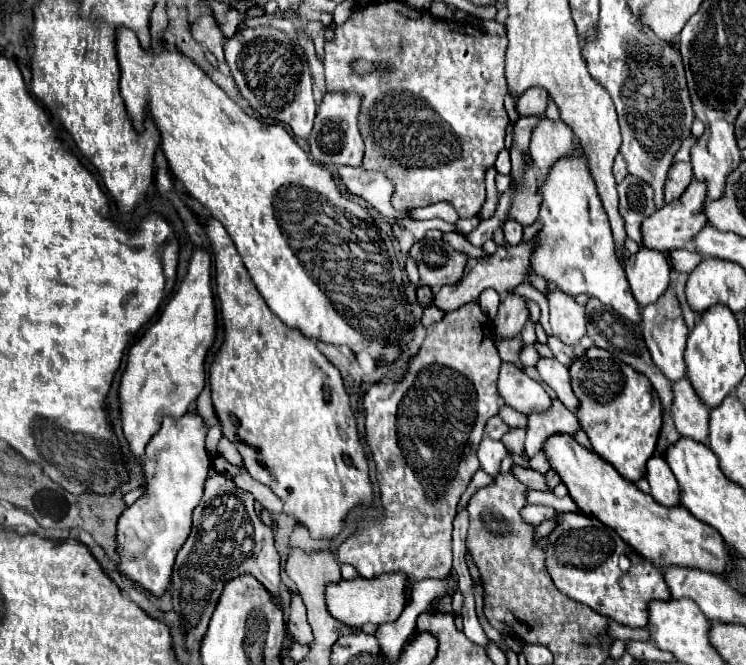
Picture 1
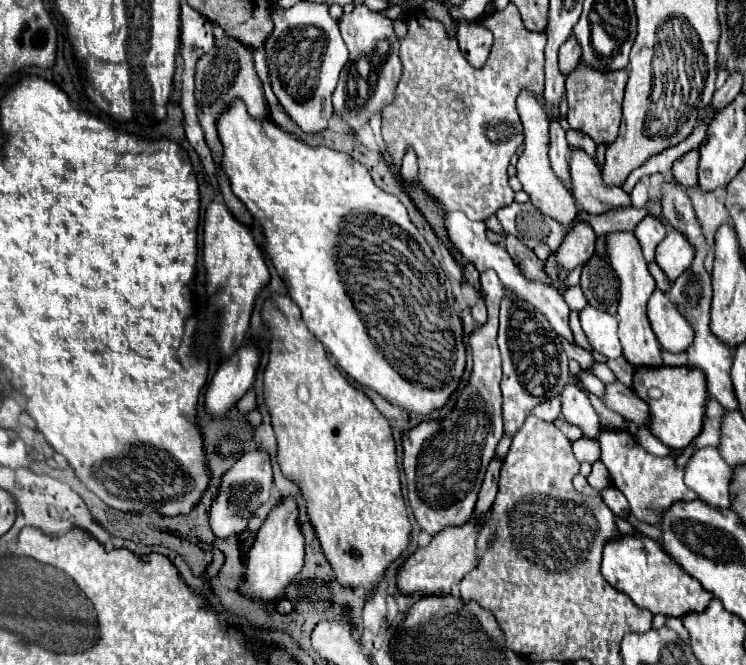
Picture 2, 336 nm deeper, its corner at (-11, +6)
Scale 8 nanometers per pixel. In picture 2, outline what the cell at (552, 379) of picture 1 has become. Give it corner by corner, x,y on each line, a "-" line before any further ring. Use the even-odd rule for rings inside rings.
620,382
606,384
602,402
610,410
618,412
622,418
636,422
638,426
646,426
646,422
648,422
648,404
642,402
628,386
624,386

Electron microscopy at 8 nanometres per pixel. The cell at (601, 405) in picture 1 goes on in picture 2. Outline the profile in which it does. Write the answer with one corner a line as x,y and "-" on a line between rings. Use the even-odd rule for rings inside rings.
660,366
660,368
636,368
632,390
644,398
650,406
648,430
668,448
682,450
686,448
696,434
700,434
700,422
704,418
704,398
706,382
704,374
692,366

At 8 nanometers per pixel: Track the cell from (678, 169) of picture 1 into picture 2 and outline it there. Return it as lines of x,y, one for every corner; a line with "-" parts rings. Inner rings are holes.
690,150
688,154
684,154
682,158
678,158
674,162
672,174
682,186
686,186
686,188
696,186
696,182
698,182
698,160
700,160
698,150

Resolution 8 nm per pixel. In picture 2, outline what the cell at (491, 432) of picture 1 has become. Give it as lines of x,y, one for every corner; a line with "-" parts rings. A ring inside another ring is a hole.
552,398
552,400
546,400
546,402
540,402
536,408
532,408
532,412
536,418
542,418
542,420
548,420
548,422
554,422
560,414
560,398

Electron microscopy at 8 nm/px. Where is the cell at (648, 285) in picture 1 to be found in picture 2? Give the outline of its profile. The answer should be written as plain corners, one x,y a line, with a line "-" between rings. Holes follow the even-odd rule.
670,230
666,238
656,246
656,264
662,268
666,278
674,282
692,262
694,250
680,232

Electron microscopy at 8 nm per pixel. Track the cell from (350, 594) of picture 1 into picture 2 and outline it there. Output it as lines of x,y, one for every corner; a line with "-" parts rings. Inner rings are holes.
468,522
462,528
448,528
440,534
436,534
426,548
418,548
408,560
398,568
396,574
396,586
402,594
422,594
422,596
446,596
452,590
452,584
460,582
468,570
476,564
476,536
478,526

